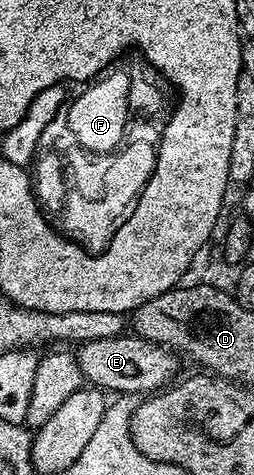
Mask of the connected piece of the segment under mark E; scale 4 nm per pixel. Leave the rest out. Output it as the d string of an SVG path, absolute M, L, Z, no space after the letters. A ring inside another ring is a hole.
M136 335L87 341L75 354L84 378L92 386L100 387L110 394L113 392L113 395L152 395L164 390L174 380L172 377L177 373L177 361L179 362L178 354L166 345Z

